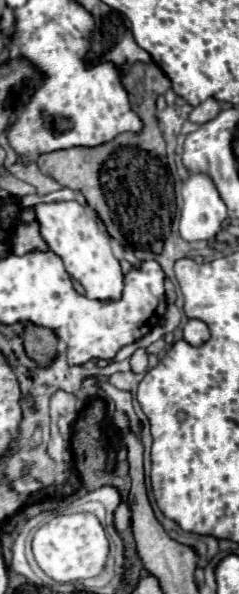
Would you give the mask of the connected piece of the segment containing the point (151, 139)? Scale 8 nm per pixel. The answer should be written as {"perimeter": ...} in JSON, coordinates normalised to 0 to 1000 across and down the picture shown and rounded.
{"perimeter":[[[569,106],[552,120],[510,123],[510,143],[544,160],[544,177],[569,187],[569,194],[594,200],[603,217],[586,224],[502,224],[485,234],[410,244],[410,247],[301,247],[301,251],[251,251],[234,258],[184,258],[159,264],[159,281],[184,295],[226,298],[251,311],[285,318],[335,318],[385,352],[410,355],[427,372],[452,382],[452,392],[494,402],[502,409],[527,409],[527,416],[552,419],[628,419],[644,426],[678,423],[686,402],[711,392],[711,375],[720,375],[720,355],[728,355],[728,308],[720,295],[703,288],[703,271],[695,271],[695,241],[678,231],[678,221],[661,214],[653,200],[653,160],[703,153],[703,130],[678,123],[678,116],[644,106],[603,109]]]}

